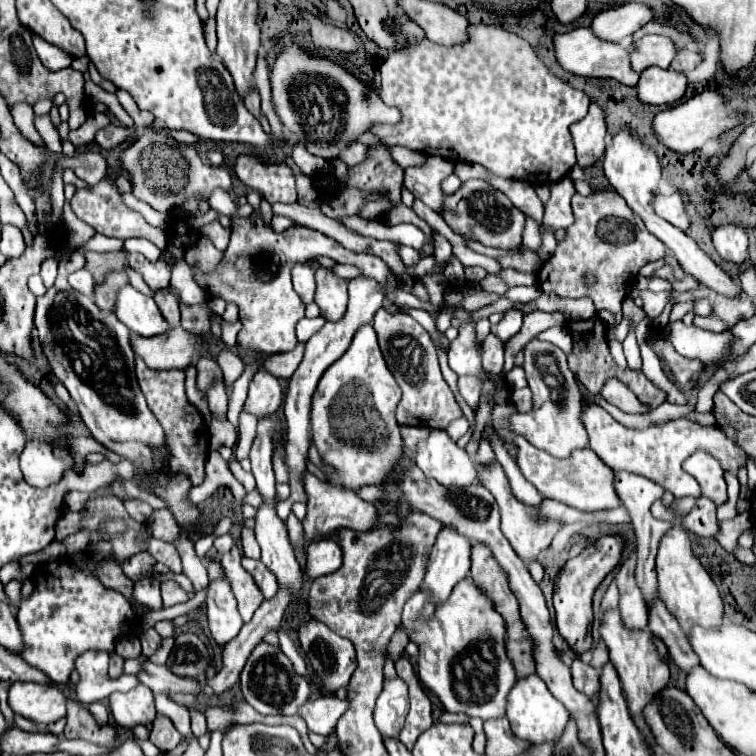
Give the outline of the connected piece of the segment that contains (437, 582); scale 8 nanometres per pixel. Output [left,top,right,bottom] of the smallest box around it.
[422,527,472,617]

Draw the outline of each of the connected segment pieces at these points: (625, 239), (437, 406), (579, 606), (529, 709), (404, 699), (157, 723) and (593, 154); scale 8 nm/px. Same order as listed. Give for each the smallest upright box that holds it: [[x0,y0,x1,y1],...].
[[538,187,668,299],[374,307,462,429],[554,537,622,653],[506,673,568,743],[374,677,408,737],[150,713,182,751],[572,103,606,167]]

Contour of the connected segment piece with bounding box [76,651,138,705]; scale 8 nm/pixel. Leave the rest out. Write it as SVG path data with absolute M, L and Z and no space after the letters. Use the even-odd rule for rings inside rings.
M86 651L76 659L76 671L80 673L76 697L82 705L104 701L110 693L128 691L138 683L136 675L120 675L118 679L110 679L108 659L110 655L106 651Z

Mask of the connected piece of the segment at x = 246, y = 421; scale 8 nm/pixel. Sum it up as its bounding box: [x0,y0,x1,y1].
[234,411,256,461]

